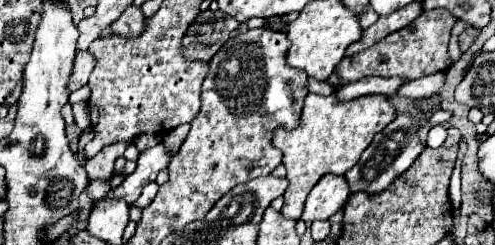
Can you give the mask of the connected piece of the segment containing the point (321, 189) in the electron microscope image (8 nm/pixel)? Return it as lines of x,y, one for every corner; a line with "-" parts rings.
323,175
317,185
311,189
307,201
305,201
305,211
301,219
305,223
311,223
315,219
329,219
341,207
345,205
349,197
349,185
345,177
339,175

